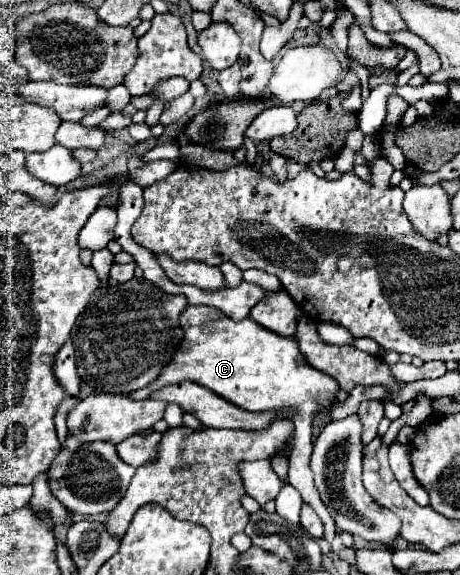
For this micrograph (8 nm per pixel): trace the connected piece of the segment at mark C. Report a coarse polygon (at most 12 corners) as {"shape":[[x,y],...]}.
{"shape":[[188,305],[174,361],[144,389],[194,381],[244,411],[296,409],[288,481],[336,525],[314,487],[312,419],[338,383],[296,339]]}

